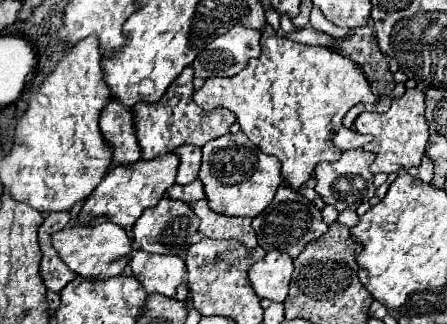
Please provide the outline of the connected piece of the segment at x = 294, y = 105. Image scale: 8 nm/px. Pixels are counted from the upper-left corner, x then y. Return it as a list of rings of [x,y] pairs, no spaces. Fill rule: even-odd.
[[[269,25],[261,33],[261,57],[251,59],[249,65],[237,73],[235,77],[209,77],[201,89],[193,93],[193,101],[203,111],[213,111],[217,107],[225,107],[235,113],[241,131],[267,155],[275,155],[281,161],[281,177],[287,185],[297,191],[305,181],[311,179],[313,169],[321,161],[335,161],[341,151],[333,147],[333,133],[339,131],[345,113],[359,103],[375,103],[375,95],[371,87],[367,87],[367,79],[343,59],[343,55],[335,55],[327,51],[327,47],[319,45],[301,45],[283,35],[277,35]]]

